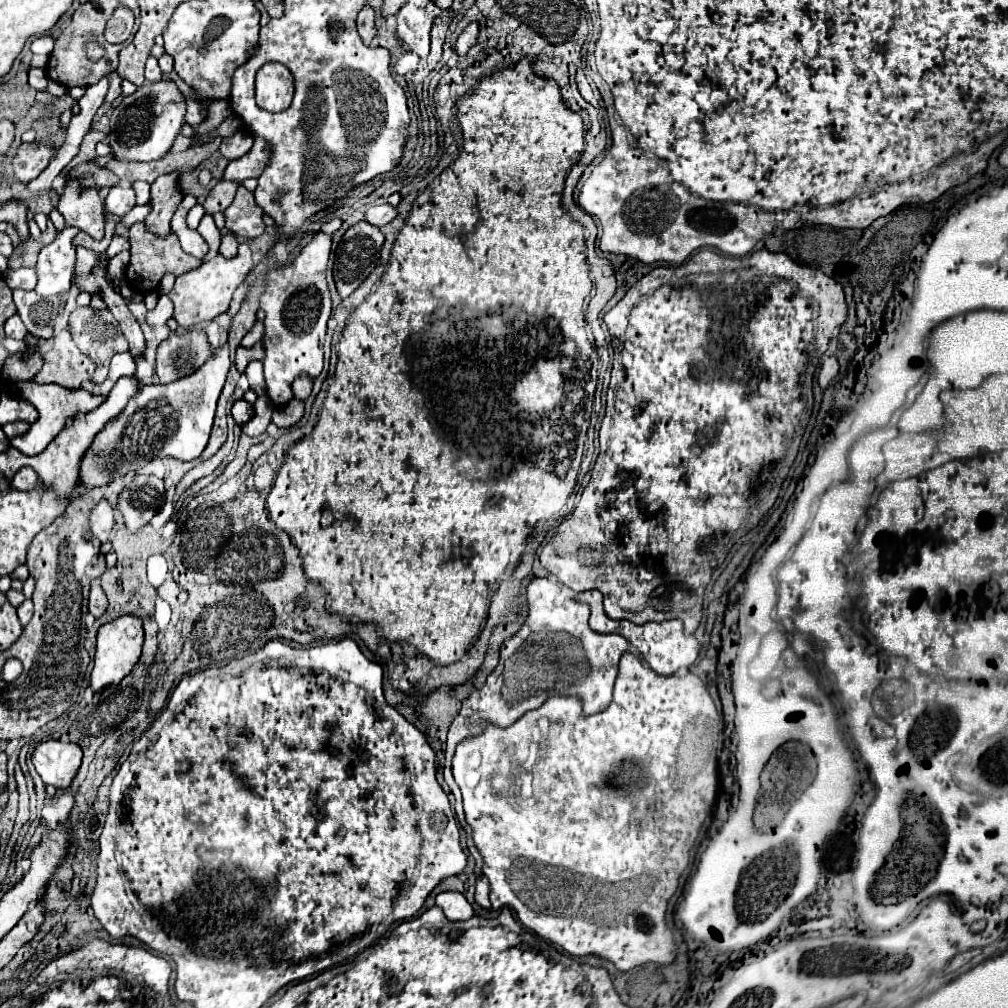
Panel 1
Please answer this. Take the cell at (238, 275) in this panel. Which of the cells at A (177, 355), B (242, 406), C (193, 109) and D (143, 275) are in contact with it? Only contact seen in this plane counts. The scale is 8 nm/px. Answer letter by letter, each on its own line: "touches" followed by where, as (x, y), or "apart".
A: touches (190, 329)
B: apart
C: apart
D: touches (190, 269)

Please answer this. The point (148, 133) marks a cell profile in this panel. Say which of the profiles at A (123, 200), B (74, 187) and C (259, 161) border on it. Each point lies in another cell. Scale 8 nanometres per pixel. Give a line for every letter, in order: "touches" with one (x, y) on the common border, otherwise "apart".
A: apart
B: apart
C: apart

